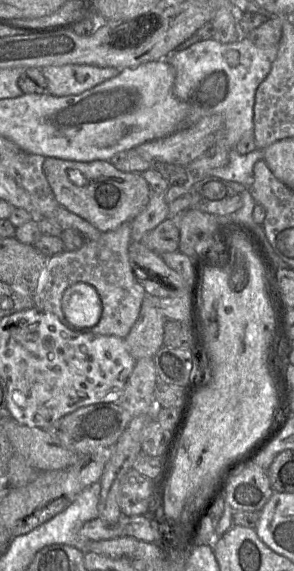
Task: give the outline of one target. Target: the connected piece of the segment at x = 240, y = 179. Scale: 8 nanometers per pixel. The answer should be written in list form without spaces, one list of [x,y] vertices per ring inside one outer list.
[[[232,148],[229,150],[227,163],[222,167],[209,170],[208,176],[215,176],[227,182],[237,182],[248,189],[254,181],[254,164],[263,157],[264,152],[260,149],[242,155]]]

